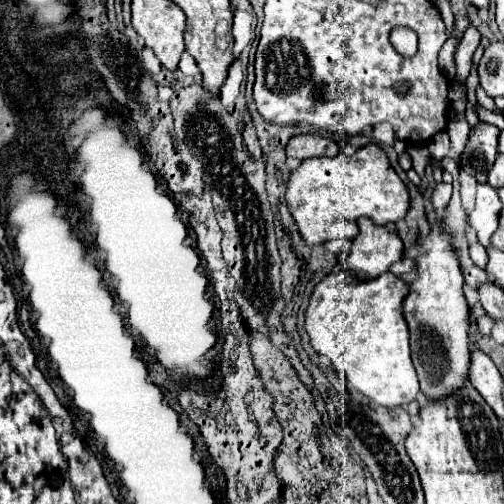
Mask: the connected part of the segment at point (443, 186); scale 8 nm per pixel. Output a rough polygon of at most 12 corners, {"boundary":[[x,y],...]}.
{"boundary":[[438,183],[432,193],[436,209],[444,209],[452,195],[452,185]]}

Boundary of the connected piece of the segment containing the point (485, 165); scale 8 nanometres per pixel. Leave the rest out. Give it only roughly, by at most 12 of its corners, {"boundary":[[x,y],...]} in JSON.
{"boundary":[[478,123],[462,153],[462,171],[488,181],[498,153],[494,125]]}

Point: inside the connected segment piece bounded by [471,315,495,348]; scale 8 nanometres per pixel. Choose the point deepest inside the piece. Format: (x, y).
(485, 324)

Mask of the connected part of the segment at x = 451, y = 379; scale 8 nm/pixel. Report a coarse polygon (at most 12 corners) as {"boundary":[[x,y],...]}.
{"boundary":[[442,223],[404,299],[426,399],[470,375],[464,277]]}

